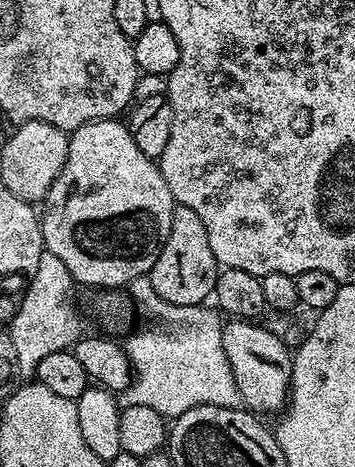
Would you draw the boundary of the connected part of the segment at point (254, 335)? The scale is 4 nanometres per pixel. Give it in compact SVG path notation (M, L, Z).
M230 318L221 328L221 344L241 394L241 403L254 413L280 412L289 402L293 356L289 344L278 332L276 335L261 325L257 321Z

